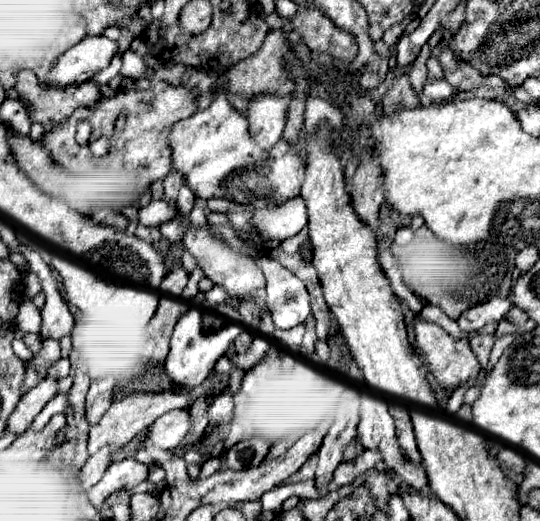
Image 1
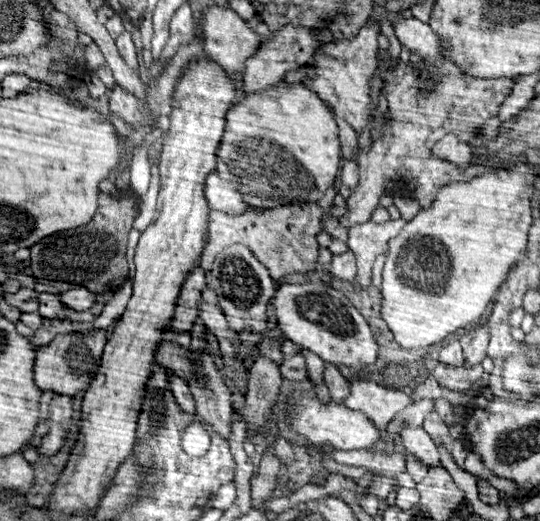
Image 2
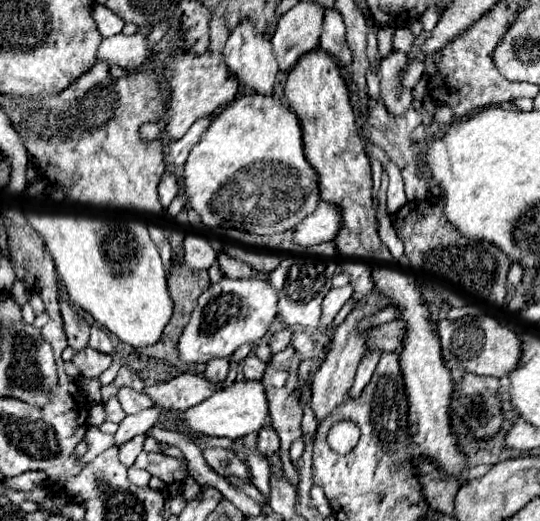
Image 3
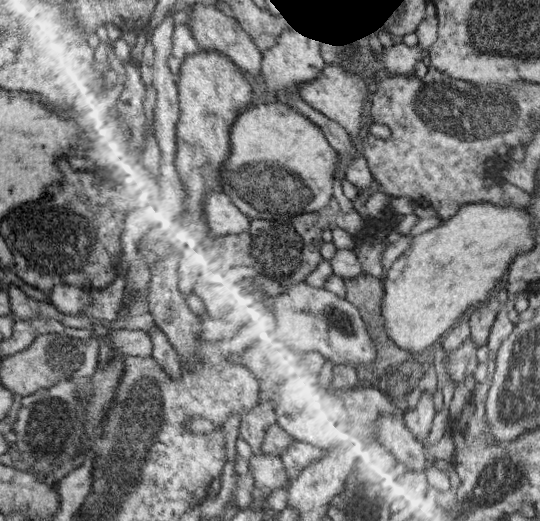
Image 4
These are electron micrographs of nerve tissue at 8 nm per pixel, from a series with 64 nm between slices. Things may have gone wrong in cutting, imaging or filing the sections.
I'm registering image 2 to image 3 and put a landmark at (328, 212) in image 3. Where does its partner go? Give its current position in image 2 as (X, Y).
(206, 181)

